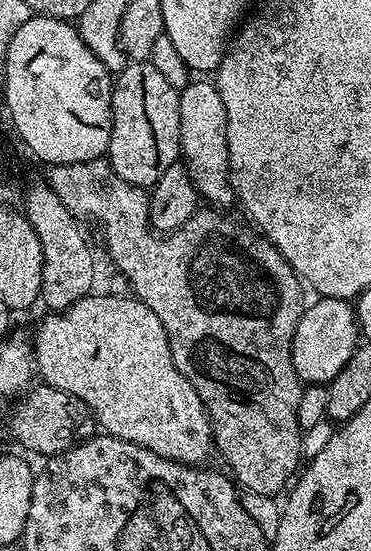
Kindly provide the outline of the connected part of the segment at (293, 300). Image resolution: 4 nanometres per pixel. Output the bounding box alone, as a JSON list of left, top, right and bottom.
[48,159,304,497]

